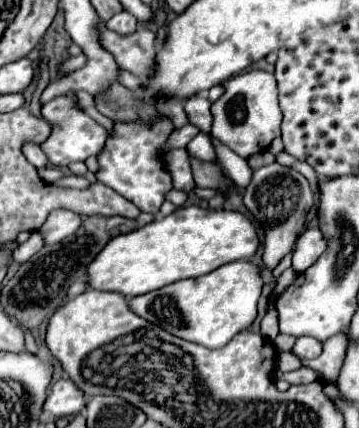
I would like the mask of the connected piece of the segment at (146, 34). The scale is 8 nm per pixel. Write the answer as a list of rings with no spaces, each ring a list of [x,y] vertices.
[[[100,22],[96,28],[98,28],[100,46],[112,52],[120,68],[140,76],[142,80],[152,74],[152,62],[156,56],[154,32],[146,28],[138,28],[136,32],[122,36],[118,32],[108,30],[104,22]]]

